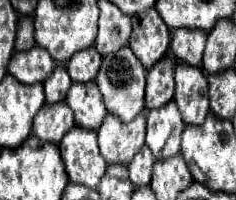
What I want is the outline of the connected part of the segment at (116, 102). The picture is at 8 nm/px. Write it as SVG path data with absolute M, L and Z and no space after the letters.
M129 46L109 54L103 58L103 64L101 64L101 70L95 78L101 94L103 94L103 102L105 102L105 108L111 112L111 114L117 114L119 118L123 120L133 120L141 110L145 110L145 102L143 102L143 90L145 90L145 68L143 64L135 58L135 54L131 52Z

